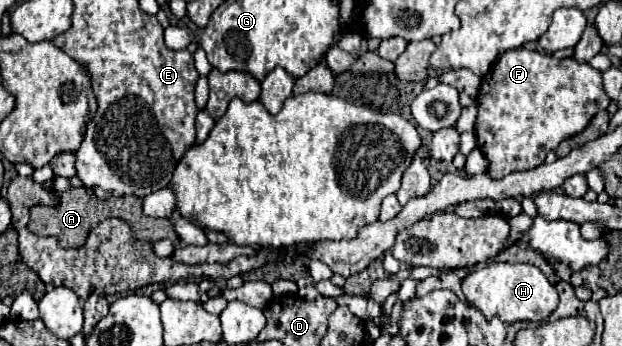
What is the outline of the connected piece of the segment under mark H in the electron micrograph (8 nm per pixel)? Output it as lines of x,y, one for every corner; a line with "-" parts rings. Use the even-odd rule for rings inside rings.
488,263
486,267
464,277
462,291
466,301
478,307
486,319
506,313
508,309
508,325
516,321
540,323
558,307
556,287
536,265
530,263

